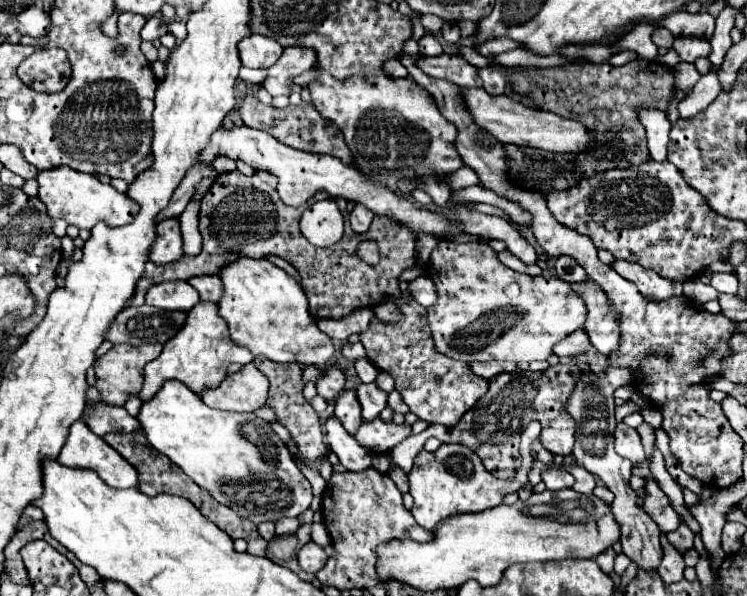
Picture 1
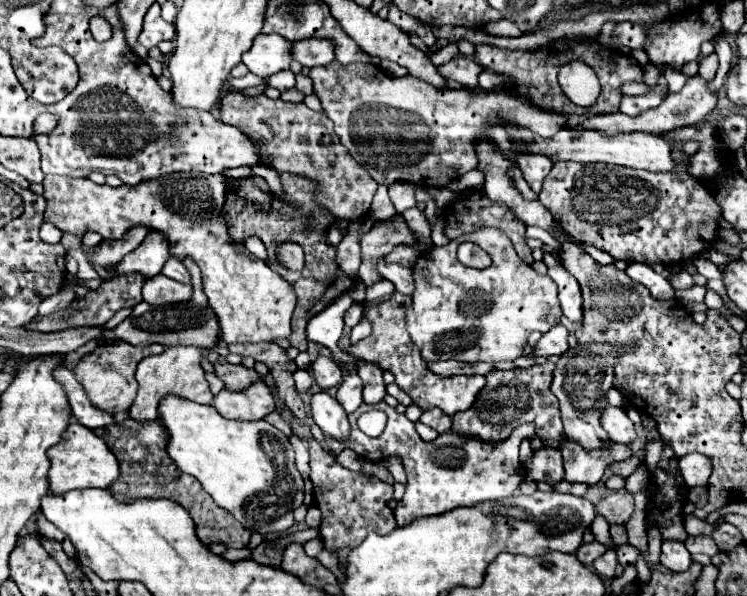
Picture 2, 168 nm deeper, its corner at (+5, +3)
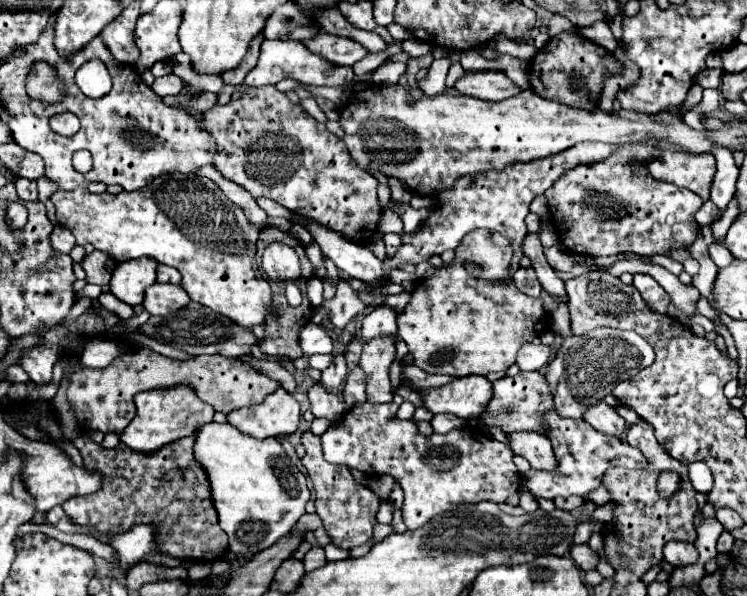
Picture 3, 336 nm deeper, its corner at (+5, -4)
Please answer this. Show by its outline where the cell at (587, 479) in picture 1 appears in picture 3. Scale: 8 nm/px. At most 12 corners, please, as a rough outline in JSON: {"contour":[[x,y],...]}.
{"contour":[[557,497],[555,507],[573,511],[585,503],[583,497]]}

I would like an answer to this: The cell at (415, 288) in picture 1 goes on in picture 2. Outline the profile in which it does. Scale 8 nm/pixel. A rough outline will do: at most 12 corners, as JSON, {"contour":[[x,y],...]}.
{"contour":[[379,260],[381,278],[391,280],[395,290],[413,296],[413,272],[401,264]]}

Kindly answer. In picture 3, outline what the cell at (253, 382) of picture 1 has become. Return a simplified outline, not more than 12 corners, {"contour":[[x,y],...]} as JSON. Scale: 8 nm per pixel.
{"contour":[[279,387],[227,419],[255,439],[295,433],[301,413]]}

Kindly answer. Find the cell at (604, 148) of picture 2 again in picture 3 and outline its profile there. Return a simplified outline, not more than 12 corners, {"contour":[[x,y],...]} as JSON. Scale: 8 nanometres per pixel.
{"contour":[[663,151],[647,169],[709,199],[713,155]]}

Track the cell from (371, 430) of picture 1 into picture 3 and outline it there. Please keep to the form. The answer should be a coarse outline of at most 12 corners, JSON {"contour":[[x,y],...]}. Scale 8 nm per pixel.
{"contour":[[395,403],[351,407],[325,459],[391,475],[411,531],[521,489],[507,443],[425,437]]}

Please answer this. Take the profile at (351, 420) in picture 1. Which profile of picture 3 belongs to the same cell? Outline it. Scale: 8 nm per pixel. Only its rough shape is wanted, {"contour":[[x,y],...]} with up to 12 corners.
{"contour":[[349,373],[343,395],[347,407],[365,403],[365,373]]}

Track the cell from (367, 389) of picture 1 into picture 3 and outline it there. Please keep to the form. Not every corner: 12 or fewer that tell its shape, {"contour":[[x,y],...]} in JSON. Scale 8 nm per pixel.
{"contour":[[395,335],[363,343],[367,401],[391,403]]}

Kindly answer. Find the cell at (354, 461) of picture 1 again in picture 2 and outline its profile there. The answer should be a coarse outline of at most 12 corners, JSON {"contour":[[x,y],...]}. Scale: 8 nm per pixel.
{"contour":[[315,392],[311,416],[333,440],[349,440],[349,422],[329,392]]}

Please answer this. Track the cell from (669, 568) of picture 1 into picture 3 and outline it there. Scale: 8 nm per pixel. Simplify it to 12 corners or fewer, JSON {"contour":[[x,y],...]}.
{"contour":[[667,543],[665,561],[673,567],[697,563],[693,543]]}

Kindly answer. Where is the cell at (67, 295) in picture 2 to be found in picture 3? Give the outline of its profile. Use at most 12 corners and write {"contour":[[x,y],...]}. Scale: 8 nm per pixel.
{"contour":[[95,251],[83,261],[87,283],[107,285],[111,279],[109,259]]}

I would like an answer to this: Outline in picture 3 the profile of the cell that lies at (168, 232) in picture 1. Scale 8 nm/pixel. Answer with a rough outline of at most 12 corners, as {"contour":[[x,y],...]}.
{"contour":[[153,259],[113,265],[111,293],[141,305],[155,283]]}

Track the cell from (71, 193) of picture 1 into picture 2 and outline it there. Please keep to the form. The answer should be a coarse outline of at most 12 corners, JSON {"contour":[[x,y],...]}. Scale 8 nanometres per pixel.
{"contour":[[221,174],[45,176],[45,222],[161,230],[193,256],[221,340],[291,336],[295,290],[227,234]]}

